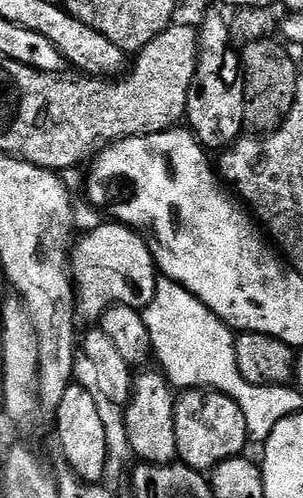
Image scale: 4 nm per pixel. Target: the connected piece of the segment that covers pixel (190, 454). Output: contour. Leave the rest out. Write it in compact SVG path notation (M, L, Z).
M188 389L177 394L175 431L177 460L199 471L212 471L221 461L239 456L250 435L244 411L240 411L232 398L215 389Z

